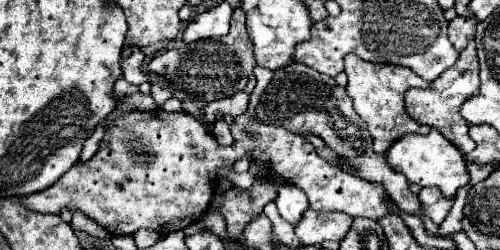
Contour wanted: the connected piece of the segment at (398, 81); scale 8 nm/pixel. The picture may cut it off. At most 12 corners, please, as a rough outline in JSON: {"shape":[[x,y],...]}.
{"shape":[[346,55],[346,91],[376,153],[426,135],[404,109],[412,69]]}

